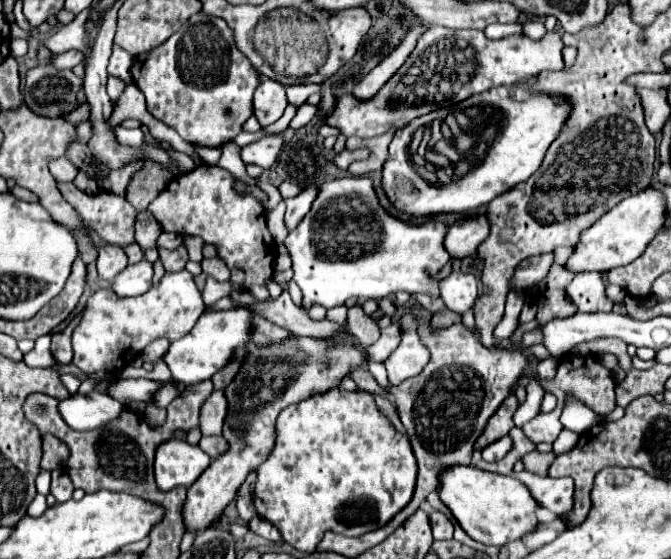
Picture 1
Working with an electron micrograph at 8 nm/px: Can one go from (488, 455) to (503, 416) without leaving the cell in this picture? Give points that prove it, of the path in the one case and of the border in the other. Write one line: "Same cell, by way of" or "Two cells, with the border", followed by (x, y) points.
Two cells, with the border (482, 450), (486, 448), (486, 446), (489, 446), (490, 444), (496, 442), (496, 440), (501, 440), (504, 436), (508, 435)

